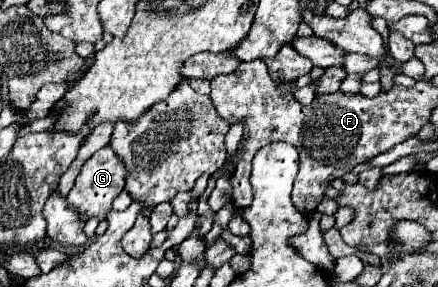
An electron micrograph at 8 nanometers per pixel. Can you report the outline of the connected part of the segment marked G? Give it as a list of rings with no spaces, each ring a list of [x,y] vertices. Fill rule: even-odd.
[[[105,146],[99,152],[95,152],[81,168],[81,172],[75,180],[75,186],[71,188],[71,192],[67,196],[67,204],[77,210],[79,218],[83,218],[83,220],[97,218],[99,222],[103,222],[107,218],[107,214],[111,212],[111,202],[117,198],[117,194],[123,188],[125,188],[125,166],[115,156],[115,152],[109,146]]]

